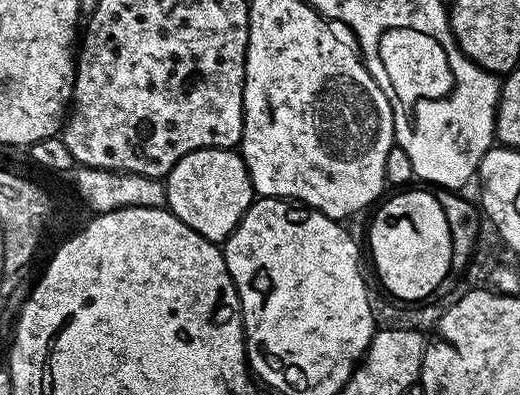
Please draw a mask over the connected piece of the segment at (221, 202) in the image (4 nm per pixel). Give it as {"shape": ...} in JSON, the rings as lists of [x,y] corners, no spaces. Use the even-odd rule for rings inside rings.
{"shape":[[[236,149],[190,151],[168,172],[166,205],[186,227],[208,241],[223,243],[238,227],[242,215],[252,206],[254,190],[248,168]]]}

